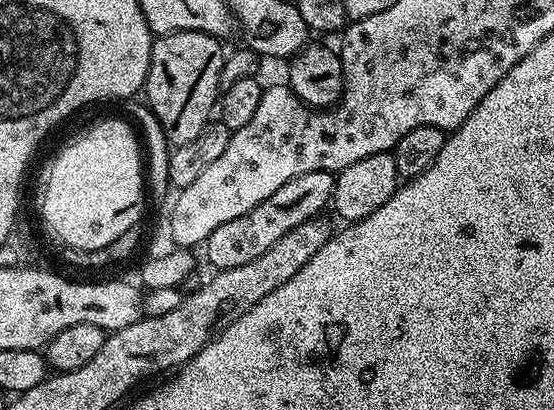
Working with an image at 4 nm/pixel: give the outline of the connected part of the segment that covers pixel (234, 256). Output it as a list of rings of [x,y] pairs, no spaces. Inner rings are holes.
[[[329,170],[304,172],[304,176],[296,176],[284,184],[284,188],[276,188],[268,200],[256,204],[252,212],[244,212],[244,216],[236,216],[236,220],[228,220],[212,232],[204,243],[206,258],[214,265],[215,271],[228,268],[240,268],[240,264],[248,264],[256,260],[256,256],[264,256],[276,240],[288,236],[296,224],[304,224],[304,220],[319,217],[322,210],[331,205],[334,196],[334,174]]]

